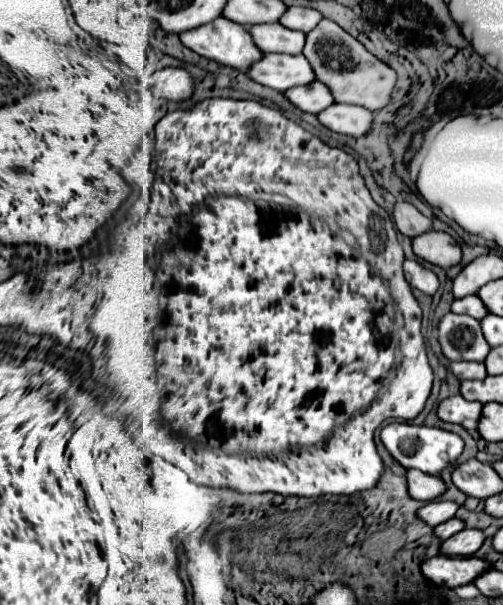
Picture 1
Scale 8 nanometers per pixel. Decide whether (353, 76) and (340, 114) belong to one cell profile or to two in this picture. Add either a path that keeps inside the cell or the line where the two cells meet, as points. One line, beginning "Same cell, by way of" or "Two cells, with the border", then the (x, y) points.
Two cells, with the border (335, 102), (341, 104), (359, 105), (363, 108), (370, 109), (370, 111), (375, 112)

